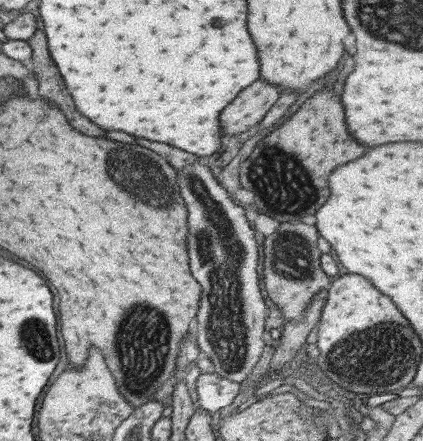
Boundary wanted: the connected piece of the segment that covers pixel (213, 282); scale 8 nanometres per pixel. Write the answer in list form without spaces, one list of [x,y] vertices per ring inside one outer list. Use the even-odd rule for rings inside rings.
[[[204,162],[176,171],[179,196],[186,206],[188,263],[192,277],[200,283],[200,305],[196,310],[195,342],[212,362],[214,373],[240,383],[252,371],[264,342],[260,338],[267,307],[258,282],[258,247],[244,209],[216,181]]]

